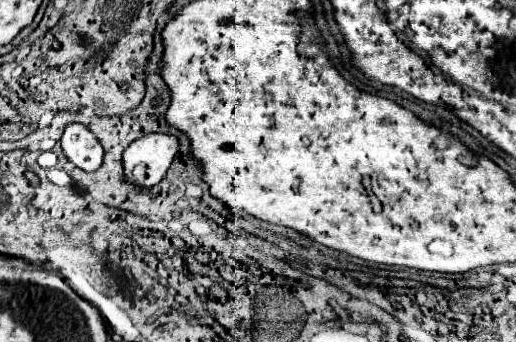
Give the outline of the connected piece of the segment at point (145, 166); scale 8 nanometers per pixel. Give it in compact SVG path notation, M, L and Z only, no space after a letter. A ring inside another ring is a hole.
M148 133L132 141L122 157L126 181L138 187L154 187L164 179L178 147L178 137L170 133Z

